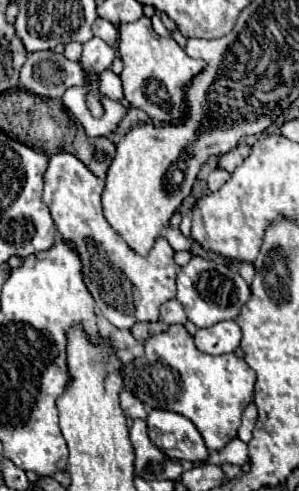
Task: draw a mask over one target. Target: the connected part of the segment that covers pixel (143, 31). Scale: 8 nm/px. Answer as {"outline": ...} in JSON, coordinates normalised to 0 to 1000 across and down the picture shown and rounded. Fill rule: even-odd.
{"outline":[[[498,35],[398,51],[398,104],[418,128],[418,141],[405,149],[411,185],[438,218],[478,222],[532,255],[605,251],[625,234],[619,177],[652,153],[686,141],[686,124],[632,116],[585,79],[532,75],[505,55]]]}

